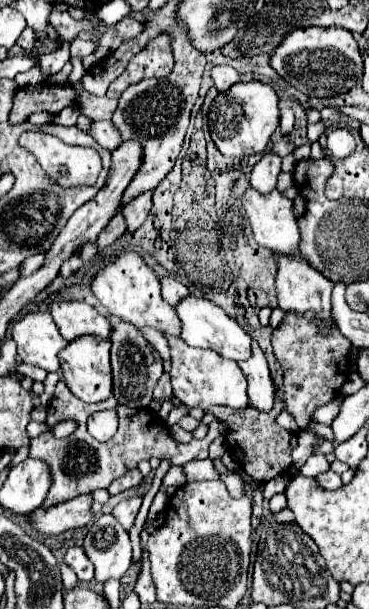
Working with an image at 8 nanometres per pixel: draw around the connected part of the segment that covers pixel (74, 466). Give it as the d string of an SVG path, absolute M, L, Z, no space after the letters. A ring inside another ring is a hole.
M60 380L56 384L54 398L48 406L46 426L54 426L56 422L60 422L64 418L76 418L78 430L64 440L56 440L56 436L50 430L40 434L38 438L30 440L30 456L46 460L52 468L52 486L44 500L44 506L54 506L54 504L70 500L78 494L90 494L96 488L108 488L108 484L112 484L112 480L118 480L118 476L124 476L124 472L128 472L128 468L136 468L136 464L142 460L160 458L160 460L168 460L170 464L184 466L190 460L208 458L208 446L220 434L218 422L210 424L210 432L206 438L182 444L172 438L168 428L156 428L156 416L158 414L152 408L128 408L126 404L120 404L114 396L108 398L106 402L84 404L82 400L76 400L76 396L72 396L72 392L68 392L68 386ZM106 408L114 408L118 412L120 426L118 426L118 432L114 434L114 438L110 438L108 442L98 442L88 434L86 420L92 412L106 410Z

